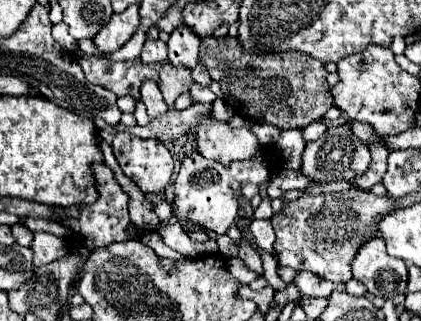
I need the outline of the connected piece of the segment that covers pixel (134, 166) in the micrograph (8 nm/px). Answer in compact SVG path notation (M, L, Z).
M127 131L113 135L113 155L123 173L143 191L163 191L173 173L173 157L157 139L141 139Z

